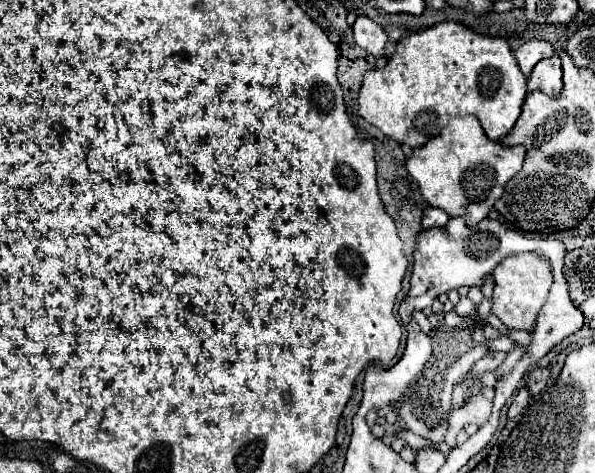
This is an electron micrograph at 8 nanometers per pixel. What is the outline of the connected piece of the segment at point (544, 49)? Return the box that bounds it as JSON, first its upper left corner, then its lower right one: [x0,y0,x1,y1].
[515,38,555,76]

